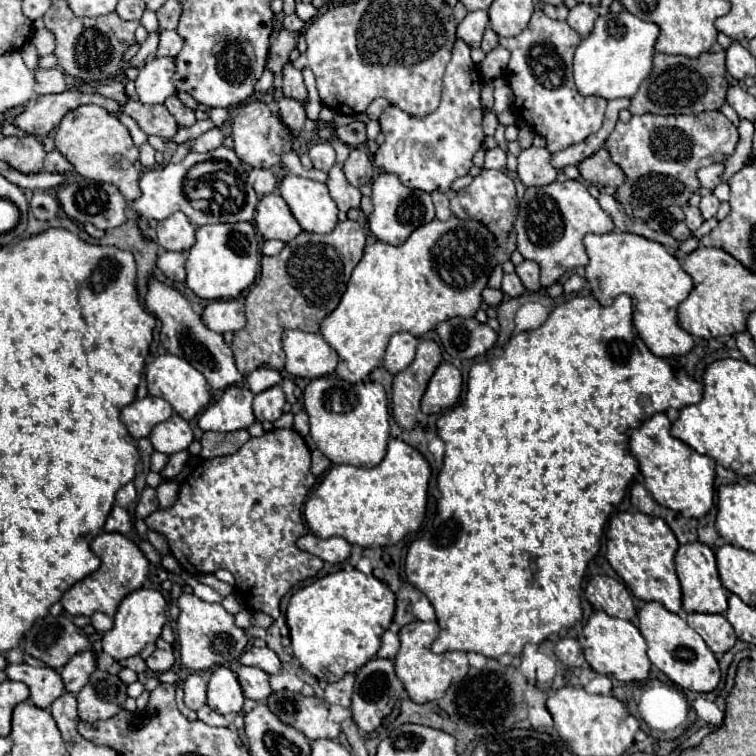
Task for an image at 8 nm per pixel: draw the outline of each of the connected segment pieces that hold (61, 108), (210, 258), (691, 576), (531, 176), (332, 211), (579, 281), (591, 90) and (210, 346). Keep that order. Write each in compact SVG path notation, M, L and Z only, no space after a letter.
M64 91L64 93L54 93L54 95L38 95L34 97L28 105L24 105L18 113L18 117L14 119L14 123L34 135L34 137L46 137L48 133L52 133L52 129L62 121L62 117L86 103L94 103L104 107L106 111L120 111L118 103L100 95L86 95L80 91Z
M254 221L204 225L196 231L196 243L188 251L186 261L186 285L200 299L236 299L248 289L260 271L260 235Z
M700 541L680 545L680 549L676 551L676 573L682 585L682 609L686 613L726 613L728 589L722 585L718 577L716 557L708 545Z
M524 149L518 155L518 177L520 181L530 187L530 185L548 185L556 181L558 171L550 163L552 153L548 149Z
M286 175L280 183L280 195L290 205L292 215L308 233L332 233L338 223L338 209L328 187L308 177Z
M572 275L572 277L568 277L566 281L564 281L564 291L566 293L572 293L572 291L580 291L582 287L586 285L586 279L582 277L582 275Z
M628 11L598 17L594 31L578 45L574 55L574 81L580 95L598 95L604 99L632 97L652 71L658 33L660 27L656 23L642 21Z
M156 279L150 281L148 285L148 295L146 295L146 307L150 313L154 313L162 321L160 329L160 343L176 357L182 357L190 365L198 367L202 375L206 375L206 381L210 383L212 389L226 389L238 381L242 381L242 375L236 371L234 357L230 347L222 341L222 335L210 331L202 319L192 311L192 305L184 295L180 295L176 289L166 287L158 283Z

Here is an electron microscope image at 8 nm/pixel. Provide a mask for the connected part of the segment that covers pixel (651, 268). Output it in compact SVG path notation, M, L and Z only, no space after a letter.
M636 233L586 235L584 245L590 257L584 277L600 305L610 305L618 295L626 293L634 299L634 327L648 349L658 357L680 357L694 347L694 339L678 323L678 305L694 289L694 281L684 273L680 259L662 243L650 241Z

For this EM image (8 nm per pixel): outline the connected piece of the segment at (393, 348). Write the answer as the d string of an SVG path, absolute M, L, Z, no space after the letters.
M396 333L388 343L382 369L388 371L390 375L398 375L400 371L404 371L414 361L416 343L418 339L410 333Z

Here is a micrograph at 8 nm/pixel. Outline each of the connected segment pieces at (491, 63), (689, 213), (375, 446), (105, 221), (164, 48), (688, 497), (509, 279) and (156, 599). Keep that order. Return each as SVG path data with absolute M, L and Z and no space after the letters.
M496 47L494 51L490 51L486 55L486 59L482 61L480 65L480 73L484 79L496 79L496 77L502 77L504 75L504 65L508 65L508 59L510 59L510 53L504 49L504 47Z
M686 207L686 225L690 231L696 231L700 225L702 225L702 215L700 215L700 209L698 207Z
M338 375L318 377L306 385L302 403L310 417L310 435L316 447L334 465L376 467L384 459L390 437L390 413L388 397L380 383L348 383Z
M72 173L68 177L68 181L60 187L58 191L58 199L66 211L66 215L70 219L76 219L78 223L94 223L98 229L110 229L110 227L118 227L126 221L126 199L122 197L122 193L110 185L110 183L98 183L98 181L88 181L76 173Z
M162 31L160 45L158 45L158 57L176 57L182 49L184 41L176 31Z
M664 413L648 417L642 427L630 429L630 453L638 459L640 471L644 475L644 485L652 497L688 519L700 519L714 507L714 477L716 461L706 455L696 453L684 441L670 435L670 419Z
M510 273L510 275L504 275L502 291L504 291L508 297L518 297L518 295L522 295L526 289L524 289L520 277L518 277L516 273Z
M136 589L124 597L120 603L116 615L114 615L114 627L104 633L102 637L102 649L114 659L128 659L132 655L138 655L148 643L156 641L162 633L162 627L166 623L166 599L158 589Z

